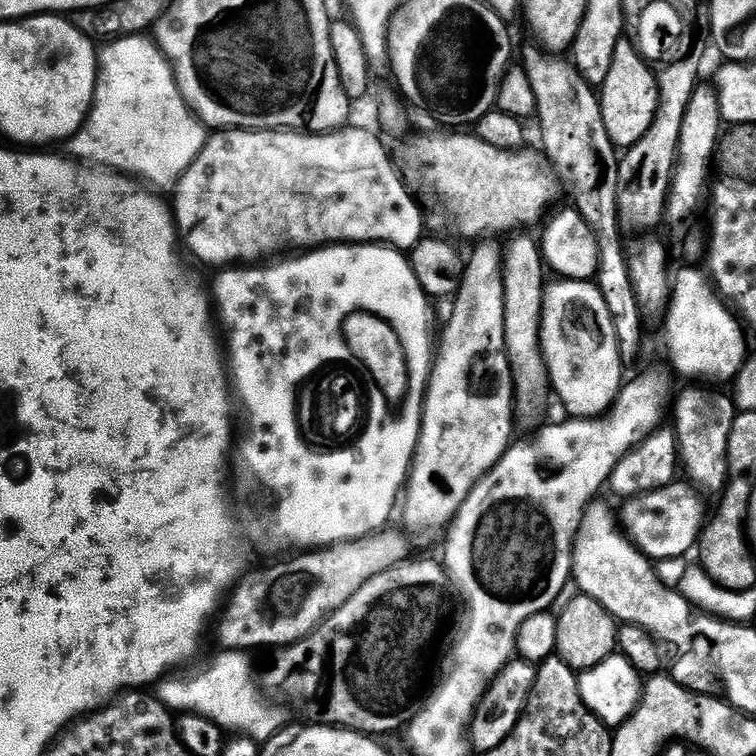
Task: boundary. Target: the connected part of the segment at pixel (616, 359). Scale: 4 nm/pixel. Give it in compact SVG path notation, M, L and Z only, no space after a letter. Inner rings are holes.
M562 278L558 284L549 283L544 289L542 321L542 350L548 365L548 377L554 396L564 403L567 415L572 418L600 418L615 405L622 385L625 383L625 361L620 359L620 343L614 330L614 318L606 298L602 298L595 283L587 280Z

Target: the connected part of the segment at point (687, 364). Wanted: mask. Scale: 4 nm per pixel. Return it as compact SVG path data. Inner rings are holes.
M694 266L688 267L692 268L684 268L678 274L675 273L671 305L666 316L668 317L668 352L672 358L672 364L688 376L714 376L728 382L733 381L748 359L744 332L716 298L717 293L709 277L694 269L696 268Z

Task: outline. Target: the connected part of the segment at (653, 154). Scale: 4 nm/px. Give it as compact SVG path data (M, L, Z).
M668 64L664 72L657 73L657 84L660 90L659 109L656 112L655 120L650 130L638 141L634 147L627 149L627 152L620 160L620 194L619 212L621 229L623 231L640 232L650 226L663 223L666 204L668 201L671 181L677 164L677 155L680 145L680 134L682 132L683 120L688 104L699 81L698 74L702 70L700 64Z

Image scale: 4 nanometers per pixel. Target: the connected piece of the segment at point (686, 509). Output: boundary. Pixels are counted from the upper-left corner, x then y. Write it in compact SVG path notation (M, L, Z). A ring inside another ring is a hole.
M669 486L647 493L642 500L644 508L638 509L632 516L631 535L634 537L636 547L656 562L672 560L675 556L682 555L691 544L693 547L694 541L701 535L705 519L703 502L676 487Z

